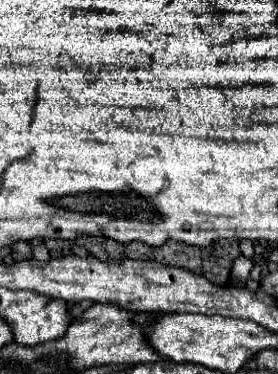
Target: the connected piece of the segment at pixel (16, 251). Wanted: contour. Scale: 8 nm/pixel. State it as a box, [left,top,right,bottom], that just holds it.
[12,244,32,262]

